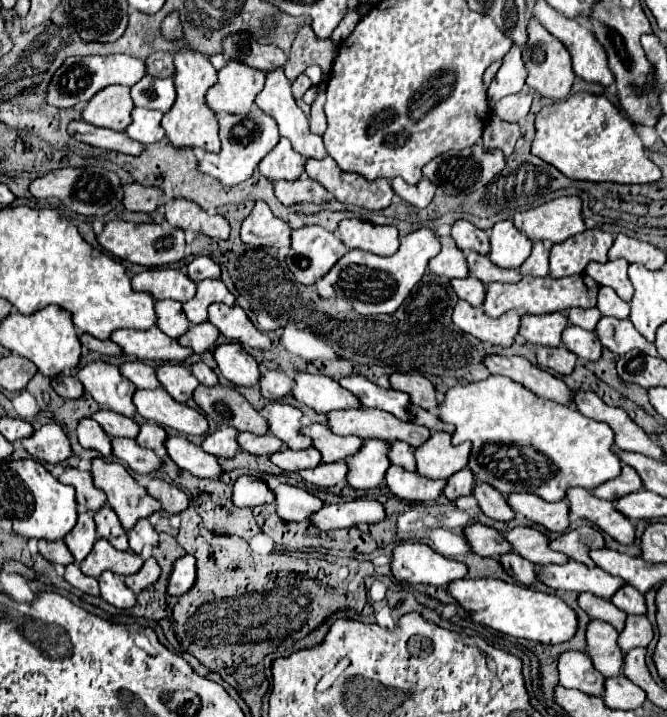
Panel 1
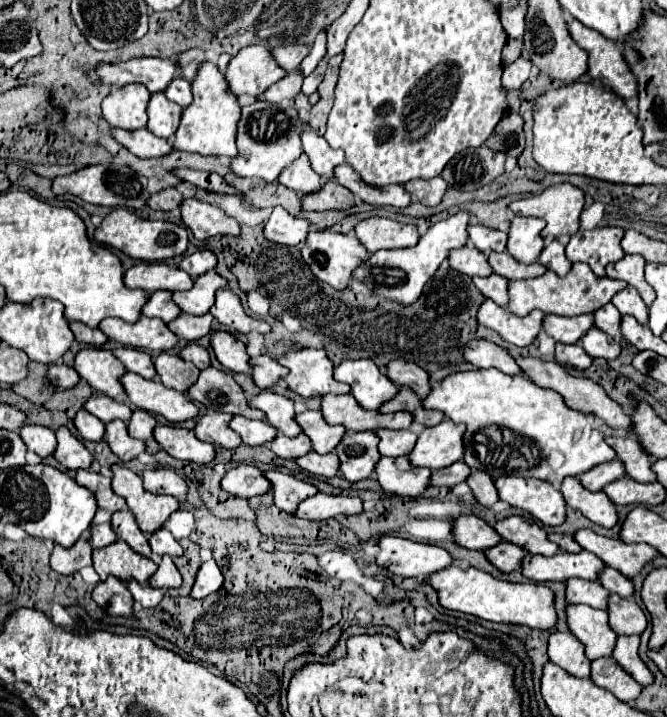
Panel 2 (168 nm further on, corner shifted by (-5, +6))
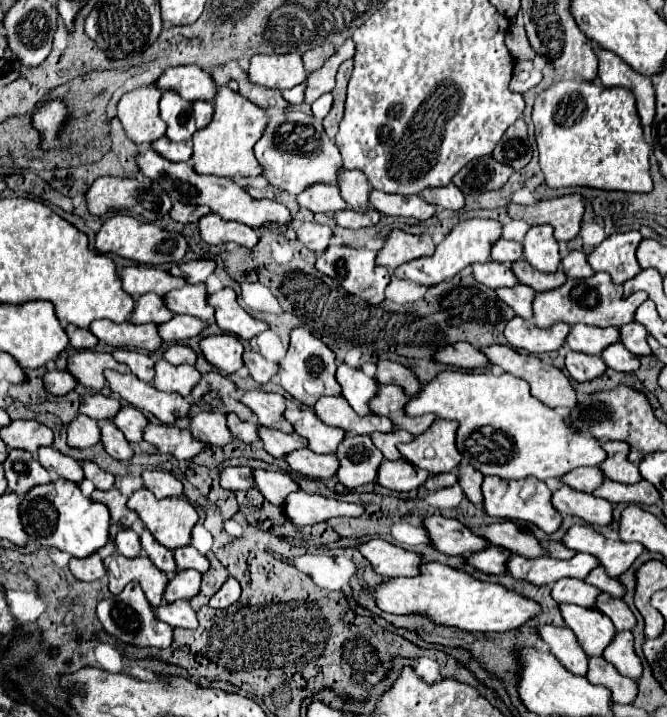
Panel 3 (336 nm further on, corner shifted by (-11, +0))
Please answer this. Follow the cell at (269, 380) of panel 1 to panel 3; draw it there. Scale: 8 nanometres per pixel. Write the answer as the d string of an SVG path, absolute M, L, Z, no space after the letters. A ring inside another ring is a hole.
M245 351L243 355L243 361L245 361L245 367L249 369L251 377L259 383L259 385L265 385L273 375L277 375L279 367L271 361L265 361L263 355L255 353L255 351Z

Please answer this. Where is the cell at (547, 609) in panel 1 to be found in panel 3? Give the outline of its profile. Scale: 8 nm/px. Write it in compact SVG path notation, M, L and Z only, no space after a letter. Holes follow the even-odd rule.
M427 561L417 577L389 579L375 589L373 597L379 609L387 613L427 613L435 623L453 625L465 631L511 631L541 613L541 605L529 597L509 591L497 583L479 581L463 569L453 569L435 561Z

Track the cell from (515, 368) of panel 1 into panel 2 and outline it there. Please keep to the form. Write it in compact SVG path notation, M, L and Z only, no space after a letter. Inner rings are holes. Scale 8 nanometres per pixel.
M483 339L469 341L469 345L463 349L463 357L465 357L465 361L469 361L471 365L475 365L479 369L495 367L509 375L523 375L523 371L513 361L513 357L491 341L483 341Z

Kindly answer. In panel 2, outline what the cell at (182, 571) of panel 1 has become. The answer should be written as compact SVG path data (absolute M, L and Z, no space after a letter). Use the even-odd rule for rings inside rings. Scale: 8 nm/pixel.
M211 559L211 561L205 561L199 569L199 575L195 579L195 585L191 589L191 597L193 599L203 599L215 591L219 591L225 583L225 577L221 573L221 569L217 567L217 563Z

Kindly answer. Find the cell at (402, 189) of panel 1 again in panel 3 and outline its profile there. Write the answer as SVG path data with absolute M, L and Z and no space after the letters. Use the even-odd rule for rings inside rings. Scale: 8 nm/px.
M449 183L447 187L439 187L439 189L427 187L427 189L423 189L419 195L421 195L427 203L439 205L439 207L443 207L443 209L453 209L453 211L457 211L457 209L461 209L461 207L465 205L463 193L461 193L453 183Z

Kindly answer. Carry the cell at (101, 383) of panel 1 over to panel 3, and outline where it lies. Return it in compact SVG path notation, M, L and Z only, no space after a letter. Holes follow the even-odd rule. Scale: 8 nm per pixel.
M83 349L83 351L75 351L73 357L67 363L67 371L77 377L77 381L83 387L101 391L107 385L105 379L105 369L113 369L119 373L125 373L129 367L123 363L117 363L113 359L113 355L109 353L101 353L101 351L91 351L91 349Z

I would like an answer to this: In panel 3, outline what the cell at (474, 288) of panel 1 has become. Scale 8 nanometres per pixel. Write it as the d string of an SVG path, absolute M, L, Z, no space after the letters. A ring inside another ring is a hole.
M515 285L515 287L501 287L495 289L497 297L507 303L519 317L531 319L531 299L535 297L535 291L527 285Z

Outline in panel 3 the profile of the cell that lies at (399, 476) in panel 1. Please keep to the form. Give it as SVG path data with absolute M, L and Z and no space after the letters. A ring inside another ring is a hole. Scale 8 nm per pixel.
M405 459L399 461L383 461L377 473L379 485L393 489L393 491L413 491L427 481L429 473L407 463Z

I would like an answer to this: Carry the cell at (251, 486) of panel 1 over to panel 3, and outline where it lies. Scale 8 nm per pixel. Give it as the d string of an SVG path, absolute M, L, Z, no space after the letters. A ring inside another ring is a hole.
M227 467L221 473L221 487L229 491L247 491L255 487L253 471L247 467Z

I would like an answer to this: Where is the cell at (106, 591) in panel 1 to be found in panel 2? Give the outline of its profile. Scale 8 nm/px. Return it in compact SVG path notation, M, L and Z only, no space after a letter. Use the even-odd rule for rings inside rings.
M129 581L127 587L129 587L129 591L133 593L135 601L141 603L143 607L149 607L149 609L151 609L151 607L157 607L157 605L161 603L161 599L167 595L165 591L155 589L155 587L151 587L151 585L143 587L143 585L139 585L137 581Z

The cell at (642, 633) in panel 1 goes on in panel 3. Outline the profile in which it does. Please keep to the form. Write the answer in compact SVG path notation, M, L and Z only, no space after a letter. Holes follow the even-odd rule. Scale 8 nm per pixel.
M601 593L597 599L597 609L613 621L617 631L631 631L637 625L633 611L625 605L623 599L615 599L607 593Z

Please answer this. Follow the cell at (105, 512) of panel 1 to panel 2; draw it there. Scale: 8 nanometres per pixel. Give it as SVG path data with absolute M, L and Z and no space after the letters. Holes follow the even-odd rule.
M121 509L121 511L113 513L111 525L113 525L113 531L117 533L117 537L121 541L125 541L131 549L135 549L137 553L141 553L145 557L153 555L153 551L149 549L147 537L141 533L141 529L139 529L139 525L129 509Z

